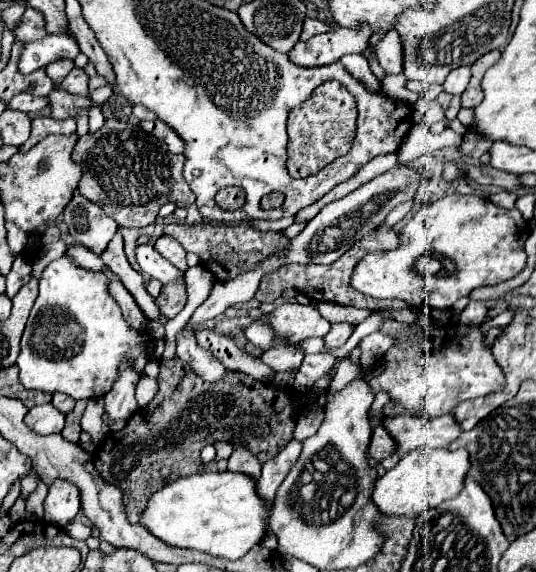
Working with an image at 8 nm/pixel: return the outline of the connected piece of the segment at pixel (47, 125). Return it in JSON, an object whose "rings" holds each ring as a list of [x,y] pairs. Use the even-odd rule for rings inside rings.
{"rings":[[[34,116],[32,118],[32,134],[30,138],[20,146],[20,152],[30,150],[36,142],[46,138],[48,134],[72,134],[76,132],[76,120],[56,120],[50,116]]]}

